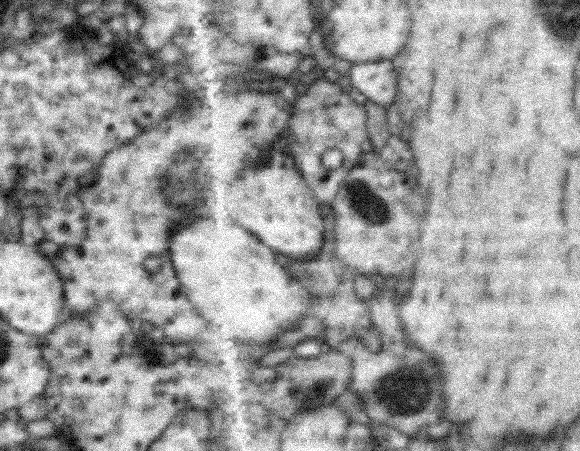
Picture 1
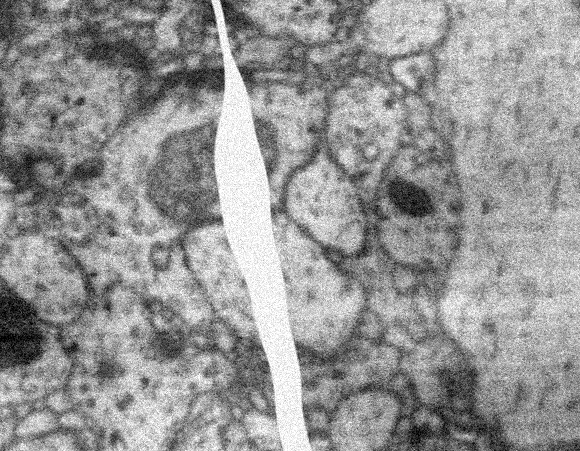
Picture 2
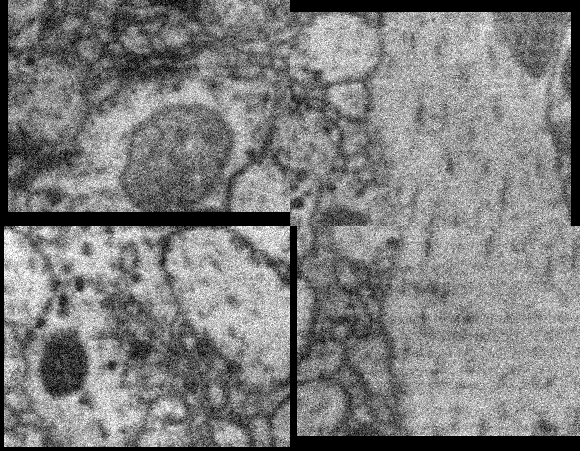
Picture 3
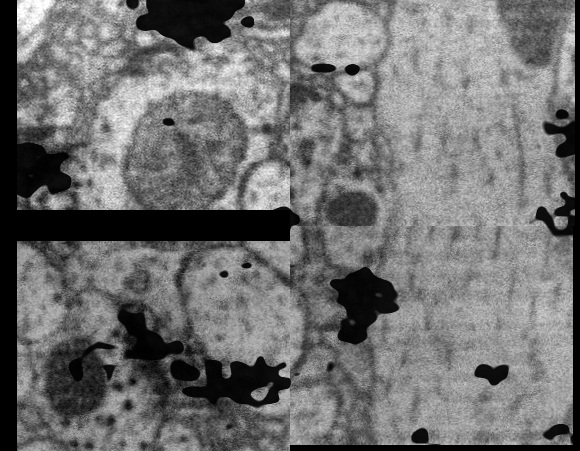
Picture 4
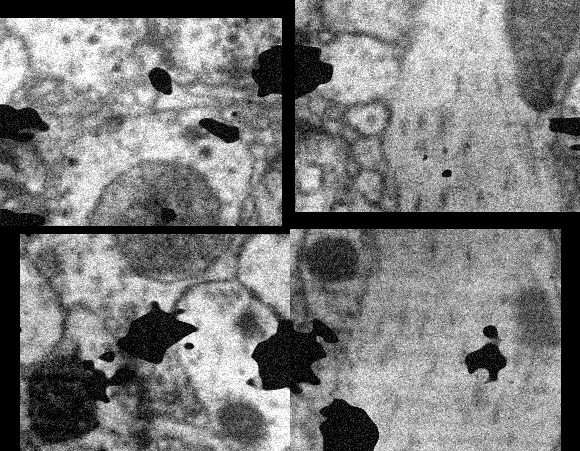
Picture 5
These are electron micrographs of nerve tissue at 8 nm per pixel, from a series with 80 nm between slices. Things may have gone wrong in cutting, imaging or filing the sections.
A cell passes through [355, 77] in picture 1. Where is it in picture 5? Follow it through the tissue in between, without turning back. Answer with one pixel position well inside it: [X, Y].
[370, 119]

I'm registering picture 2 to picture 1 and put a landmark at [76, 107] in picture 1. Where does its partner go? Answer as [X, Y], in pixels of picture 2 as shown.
[83, 103]

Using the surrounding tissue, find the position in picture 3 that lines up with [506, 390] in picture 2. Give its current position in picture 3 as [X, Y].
[451, 392]

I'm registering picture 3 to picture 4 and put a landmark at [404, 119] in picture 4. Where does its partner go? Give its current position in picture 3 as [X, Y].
[400, 130]

